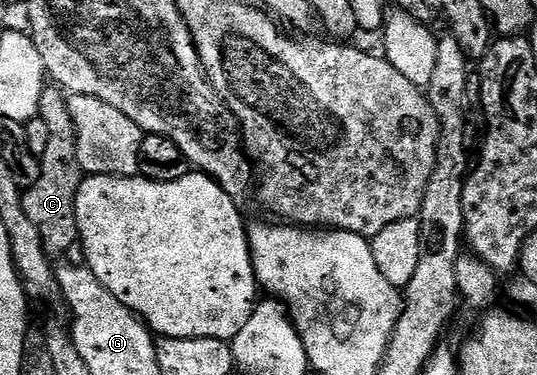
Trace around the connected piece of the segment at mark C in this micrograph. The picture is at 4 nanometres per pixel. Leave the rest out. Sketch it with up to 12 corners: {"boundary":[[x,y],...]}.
{"boundary":[[46,86],[37,118],[49,140],[21,200],[43,249],[79,241],[83,172],[66,92]]}

